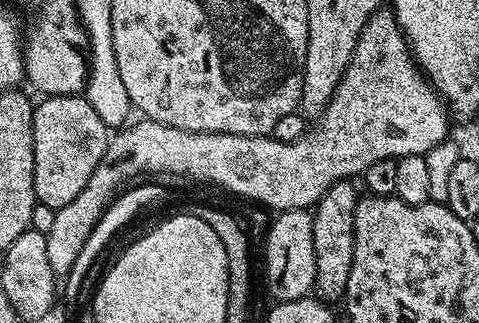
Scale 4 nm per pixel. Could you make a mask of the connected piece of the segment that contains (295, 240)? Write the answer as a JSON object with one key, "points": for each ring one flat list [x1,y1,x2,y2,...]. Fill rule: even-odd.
{"points":[[282,210,269,223,265,246,265,286,277,302,310,297,315,284,313,216,309,210]]}

